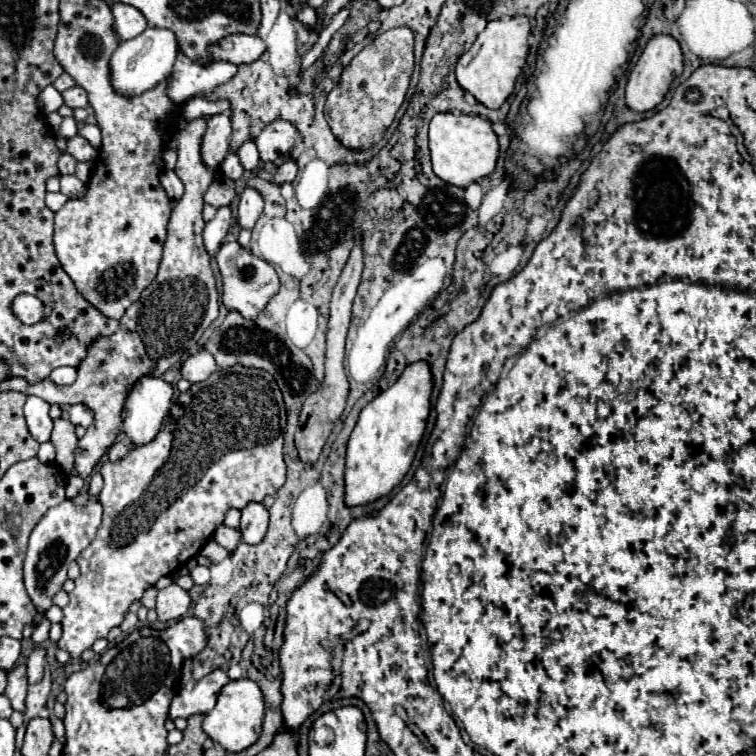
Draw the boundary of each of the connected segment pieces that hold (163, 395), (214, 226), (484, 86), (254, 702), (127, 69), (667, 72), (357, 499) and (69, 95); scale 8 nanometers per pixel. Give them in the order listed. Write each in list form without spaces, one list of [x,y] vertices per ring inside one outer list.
[[[144,376],[130,390],[124,404],[124,434],[134,446],[150,444],[172,406],[172,386],[162,378]]]
[[[228,206],[218,208],[218,214],[214,216],[214,220],[206,222],[204,226],[204,246],[208,252],[216,252],[222,246],[222,240],[228,234],[228,228],[232,224],[232,212]]]
[[[526,16],[500,18],[488,22],[484,32],[476,38],[474,46],[466,54],[462,54],[456,64],[458,84],[464,90],[472,92],[474,98],[482,102],[486,108],[500,108],[512,94],[516,78],[520,76],[522,66],[526,64],[528,34],[530,34],[530,22]]]
[[[242,678],[242,680],[228,682],[218,692],[218,702],[204,716],[202,728],[224,750],[228,750],[228,752],[242,752],[244,748],[252,746],[260,738],[262,722],[264,722],[264,698],[262,698],[262,692],[260,692],[256,682],[252,682],[248,678]]]
[[[146,28],[140,36],[122,40],[118,48],[110,56],[110,80],[114,86],[114,92],[120,96],[138,96],[152,88],[156,88],[160,82],[164,82],[174,66],[178,54],[178,44],[174,40],[174,34],[170,30],[162,28]]]
[[[654,36],[654,38],[650,38],[650,42],[646,44],[640,60],[636,62],[634,70],[628,76],[626,106],[634,112],[648,112],[648,110],[656,108],[664,100],[666,92],[670,90],[674,78],[682,74],[682,66],[684,66],[682,50],[680,50],[680,44],[672,36]]]
[[[410,364],[394,386],[378,394],[362,412],[350,434],[344,470],[344,502],[348,508],[366,506],[388,496],[412,466],[430,412],[432,376],[428,364]]]
[[[72,86],[72,88],[64,90],[62,98],[64,98],[64,104],[70,108],[90,108],[86,90],[82,90],[80,86]]]

